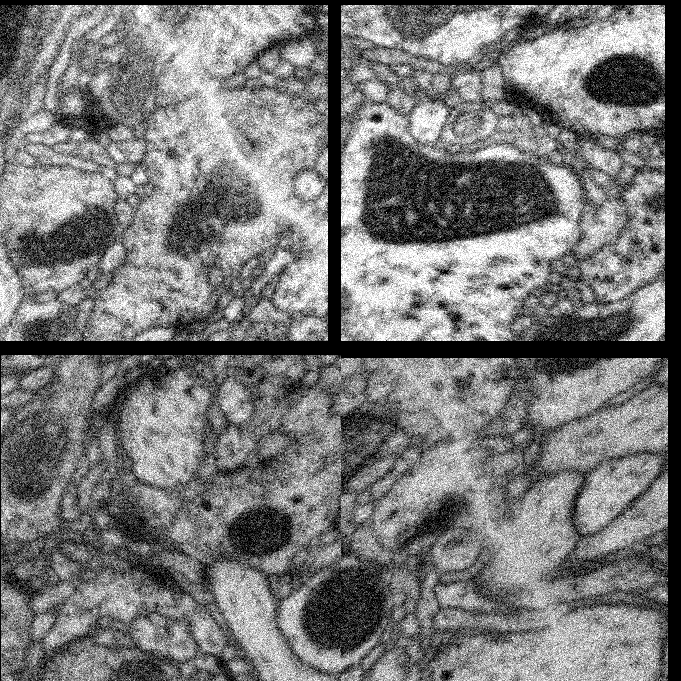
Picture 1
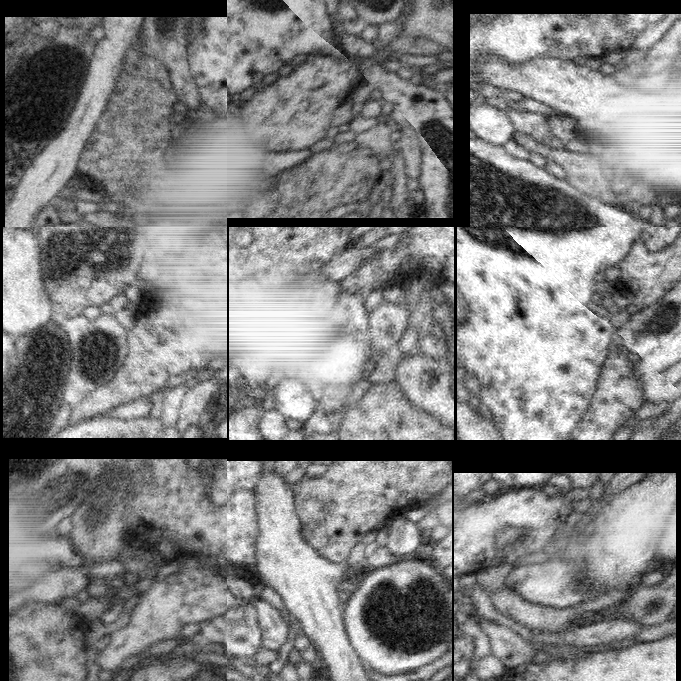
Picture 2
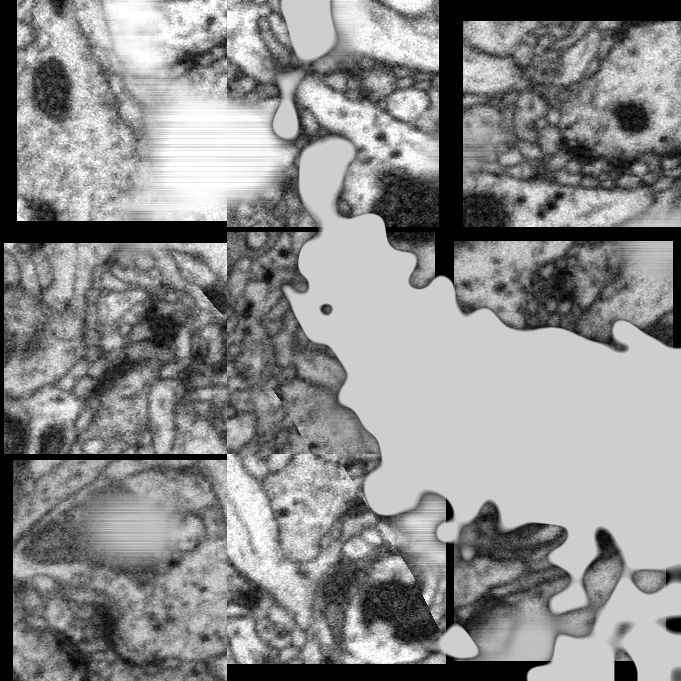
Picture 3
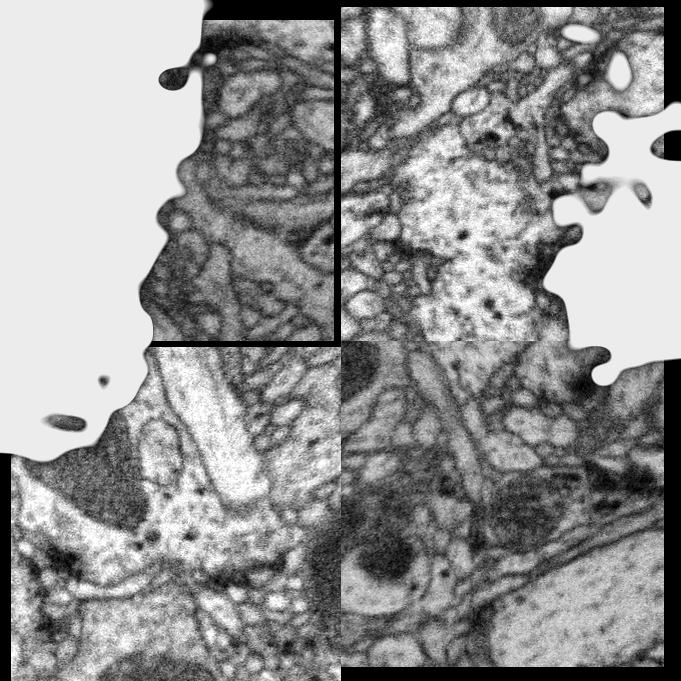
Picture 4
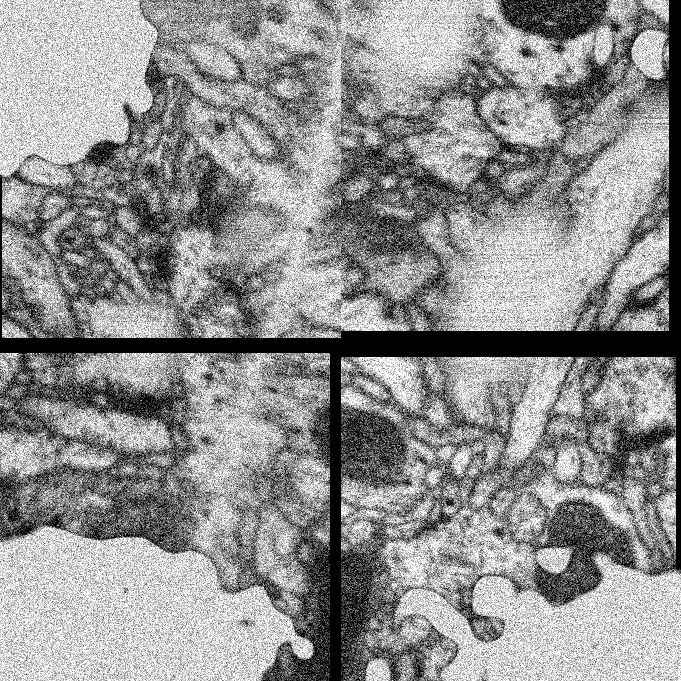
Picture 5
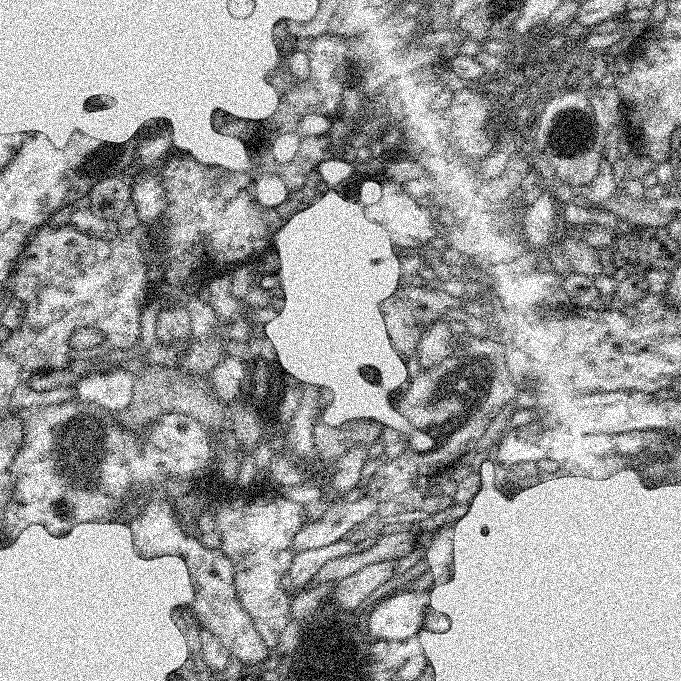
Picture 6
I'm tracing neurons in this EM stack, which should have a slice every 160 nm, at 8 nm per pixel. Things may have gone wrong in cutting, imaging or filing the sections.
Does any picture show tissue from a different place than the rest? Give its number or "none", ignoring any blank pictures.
none

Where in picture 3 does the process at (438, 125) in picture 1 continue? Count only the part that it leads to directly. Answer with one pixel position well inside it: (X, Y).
(406, 105)

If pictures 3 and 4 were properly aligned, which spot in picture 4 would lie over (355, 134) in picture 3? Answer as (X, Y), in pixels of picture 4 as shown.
(401, 132)

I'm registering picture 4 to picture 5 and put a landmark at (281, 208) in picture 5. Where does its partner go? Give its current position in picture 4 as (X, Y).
(421, 194)

